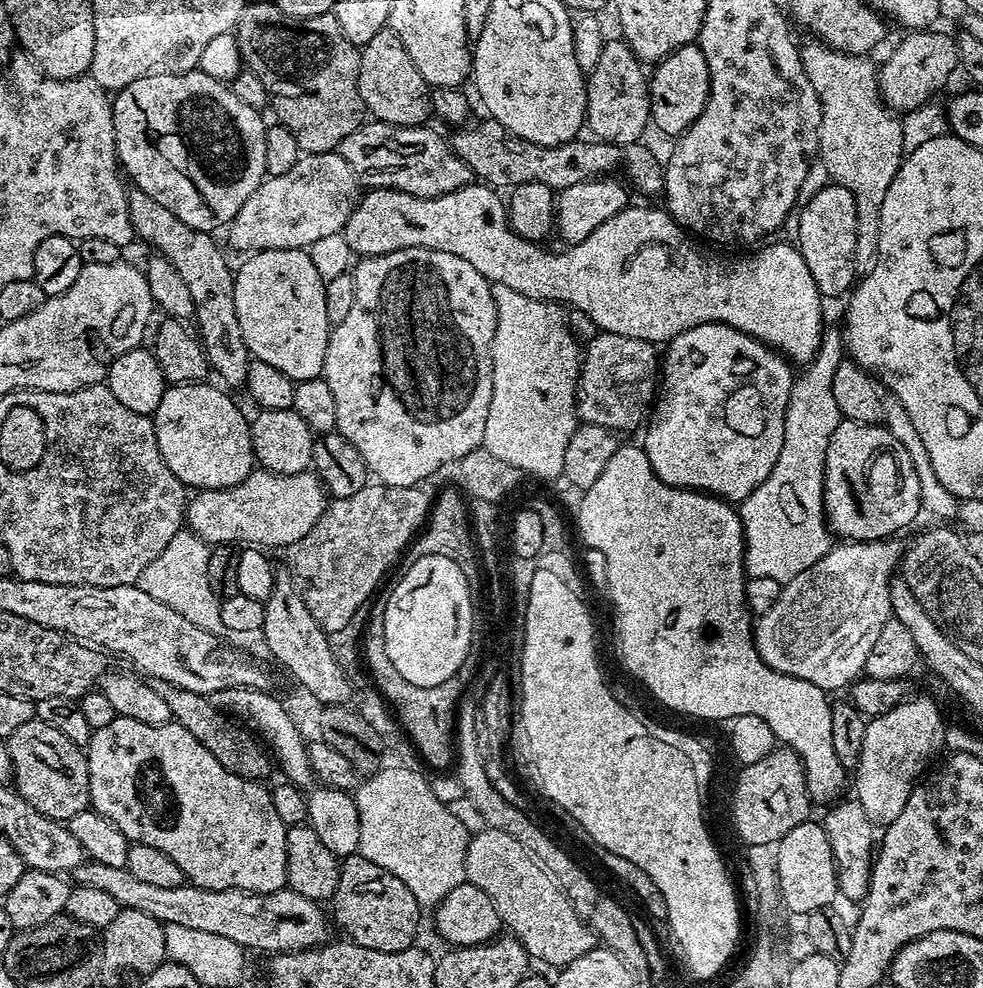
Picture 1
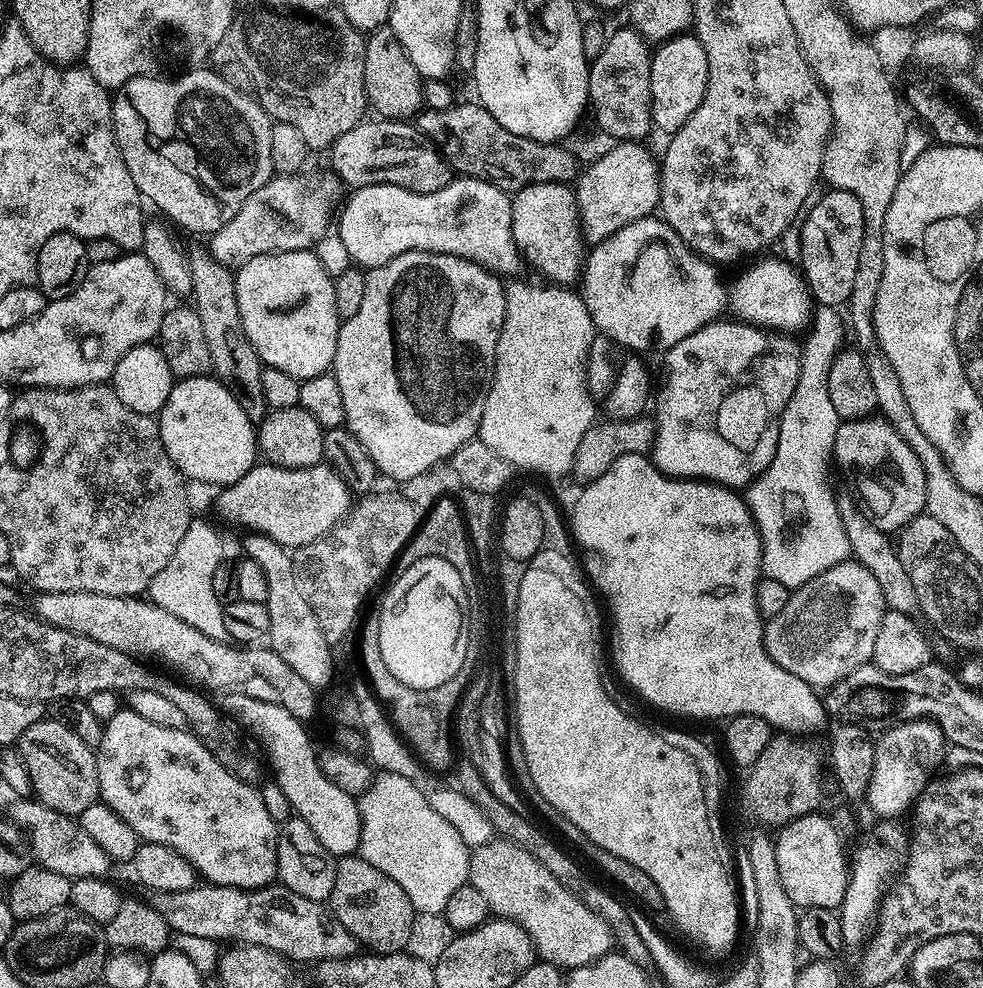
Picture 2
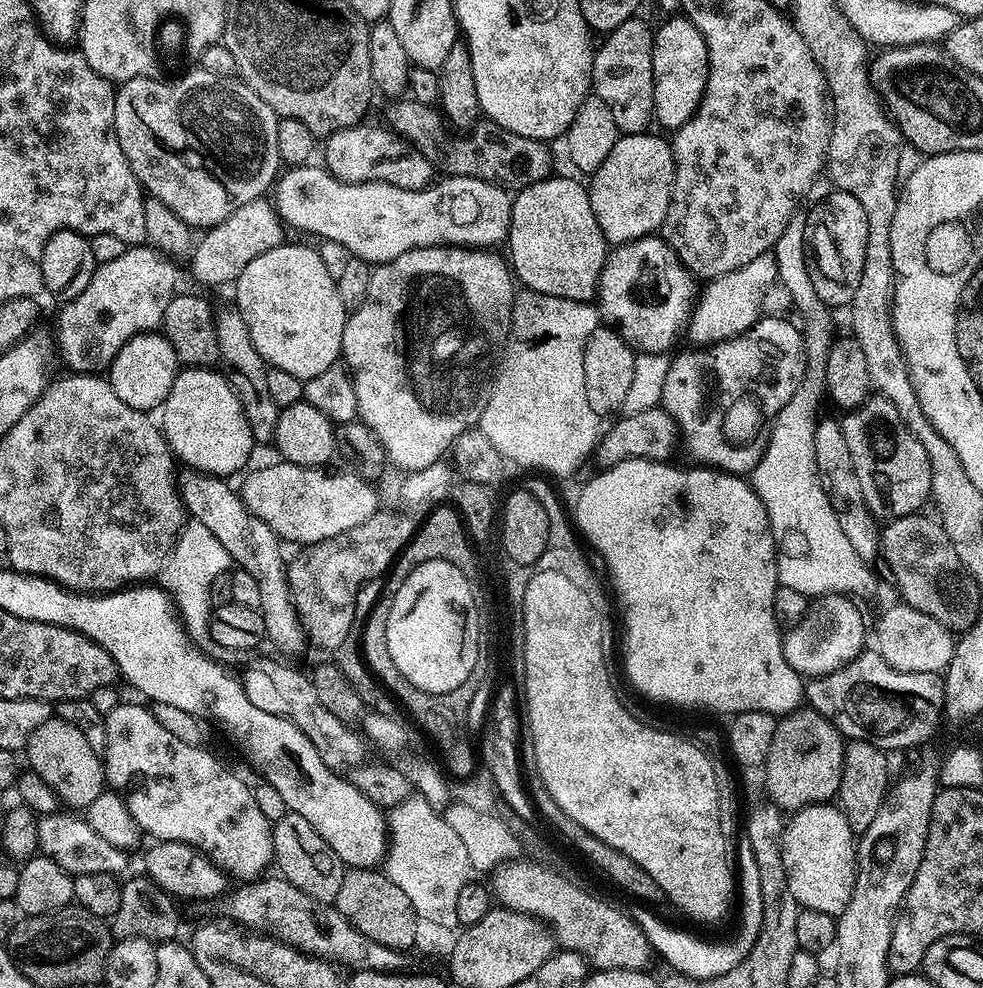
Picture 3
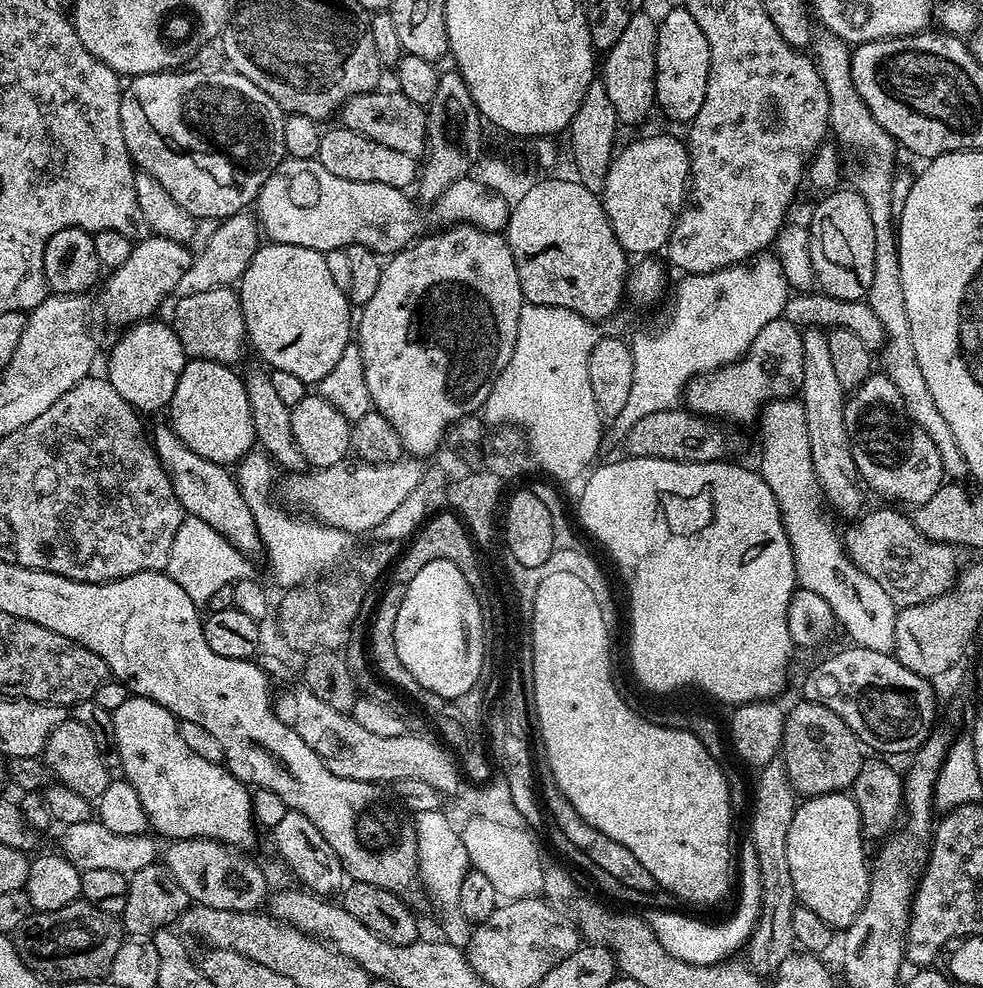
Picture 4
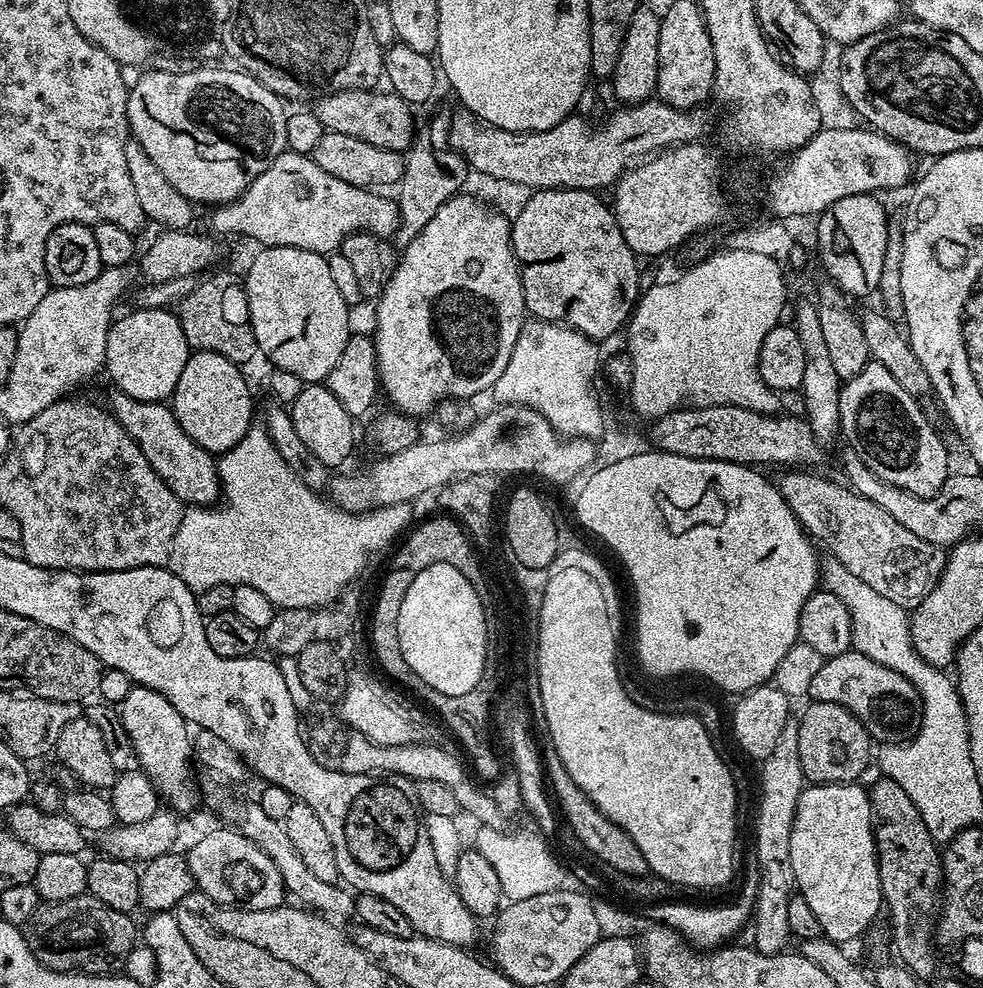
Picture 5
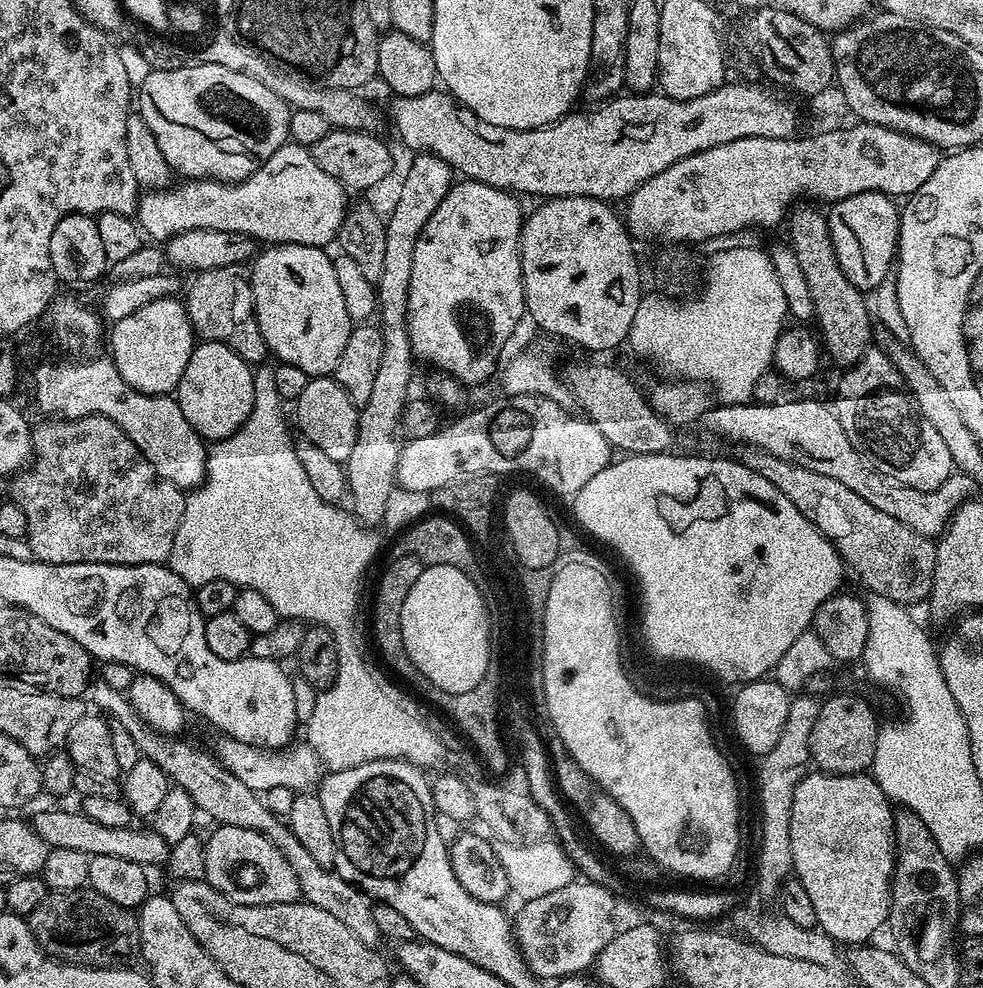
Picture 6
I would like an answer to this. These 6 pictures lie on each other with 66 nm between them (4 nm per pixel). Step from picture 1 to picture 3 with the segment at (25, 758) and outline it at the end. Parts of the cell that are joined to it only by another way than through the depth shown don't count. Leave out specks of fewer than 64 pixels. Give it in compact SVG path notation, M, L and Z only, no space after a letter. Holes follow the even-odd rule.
M50 718L34 730L28 739L26 749L27 767L46 782L58 794L61 805L72 810L87 810L90 802L106 790L104 779L104 761L101 753L90 748L86 734L76 725L57 718ZM69 804L69 806L68 806ZM72 807L72 808L71 808ZM80 808L80 809L76 809Z

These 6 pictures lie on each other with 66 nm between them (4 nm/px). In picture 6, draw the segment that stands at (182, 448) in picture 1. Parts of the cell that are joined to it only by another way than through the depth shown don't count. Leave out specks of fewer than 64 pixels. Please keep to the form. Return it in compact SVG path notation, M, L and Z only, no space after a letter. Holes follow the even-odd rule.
M205 340L197 343L190 354L190 362L186 362L186 371L178 382L174 399L178 402L178 406L182 406L182 415L186 418L186 422L194 426L194 430L205 442L225 440L244 425L256 401L256 381L253 369L237 352L230 350L230 346L222 342Z

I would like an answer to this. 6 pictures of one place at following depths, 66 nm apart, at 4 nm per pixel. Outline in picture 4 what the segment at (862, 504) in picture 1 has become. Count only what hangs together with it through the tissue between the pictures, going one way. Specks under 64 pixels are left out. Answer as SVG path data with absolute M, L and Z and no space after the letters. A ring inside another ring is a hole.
M869 374L863 384L847 397L844 413L861 481L870 480L878 495L897 505L915 506L934 498L946 480L938 447L922 426L908 419L902 394L898 394L898 386L894 386L888 376Z

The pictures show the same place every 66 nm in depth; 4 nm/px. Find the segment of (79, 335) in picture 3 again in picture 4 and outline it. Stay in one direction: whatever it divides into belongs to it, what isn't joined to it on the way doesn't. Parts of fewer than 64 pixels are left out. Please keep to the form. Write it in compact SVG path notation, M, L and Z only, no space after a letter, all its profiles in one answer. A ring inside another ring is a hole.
M147 235L143 240L133 243L130 258L122 266L111 269L103 281L104 293L100 304L104 307L104 316L119 326L136 324L157 315L156 307L169 295L175 293L178 278L190 270L194 252L187 244L161 236Z

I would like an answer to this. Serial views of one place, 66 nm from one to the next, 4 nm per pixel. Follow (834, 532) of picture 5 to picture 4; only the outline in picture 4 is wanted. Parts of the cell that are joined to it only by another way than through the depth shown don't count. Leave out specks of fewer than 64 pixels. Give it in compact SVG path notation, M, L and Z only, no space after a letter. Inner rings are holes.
M884 507L888 508L865 511L859 519L852 522L857 524L850 525L848 533L845 531L842 536L845 552L867 576L874 578L874 582L882 586L882 590L886 590L886 594L890 594L892 601L900 608L933 600L958 575L958 563L956 564L956 556L952 553L955 552L953 545L926 538L913 526L905 513L903 516L902 513L895 512L900 511L895 507Z

